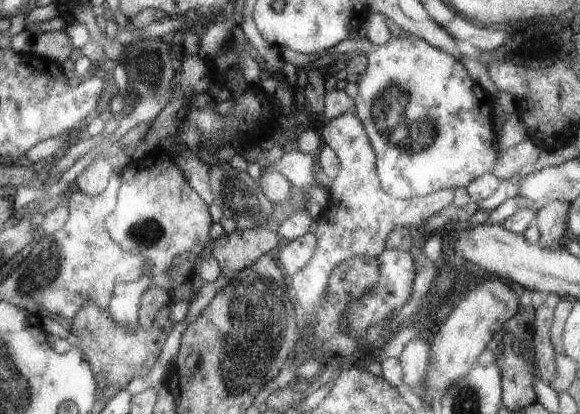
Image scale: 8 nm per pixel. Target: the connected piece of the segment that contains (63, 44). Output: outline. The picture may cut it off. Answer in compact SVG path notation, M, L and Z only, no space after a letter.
M49 31L34 35L30 53L40 57L52 59L54 62L66 62L74 52L72 40L64 31Z

